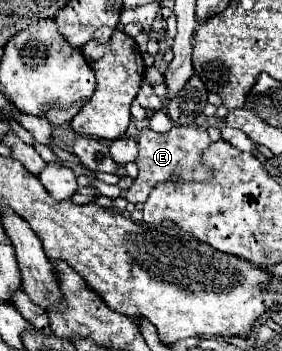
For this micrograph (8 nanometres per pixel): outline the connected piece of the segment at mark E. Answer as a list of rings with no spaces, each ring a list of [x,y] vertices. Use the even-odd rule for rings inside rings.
[[[173,126],[167,134],[157,134],[149,128],[141,128],[137,132],[137,146],[139,146],[139,156],[137,156],[137,166],[139,166],[139,176],[133,180],[131,188],[127,190],[125,200],[133,204],[141,204],[147,200],[149,192],[153,190],[155,184],[163,182],[205,182],[213,178],[213,172],[203,164],[203,152],[211,144],[211,138],[203,126]]]

